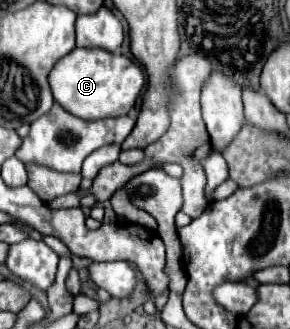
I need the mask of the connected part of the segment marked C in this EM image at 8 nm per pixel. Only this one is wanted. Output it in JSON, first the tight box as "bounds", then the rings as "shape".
{"bounds":[48,49,144,119],"shape":[[[74,49],[72,53],[62,57],[54,65],[54,69],[48,77],[48,83],[52,89],[54,101],[58,105],[62,105],[68,113],[72,113],[80,119],[106,119],[106,117],[126,115],[134,107],[138,95],[144,89],[144,73],[142,73],[140,65],[136,65],[132,59],[128,59],[120,53],[108,53],[104,49]]]}

